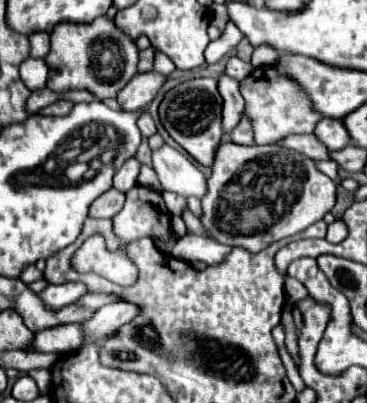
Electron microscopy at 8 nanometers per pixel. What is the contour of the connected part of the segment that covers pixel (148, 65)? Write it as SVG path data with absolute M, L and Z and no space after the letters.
M150 46L146 50L140 52L140 62L138 62L138 72L150 72L154 68L154 54L156 54L156 48Z

